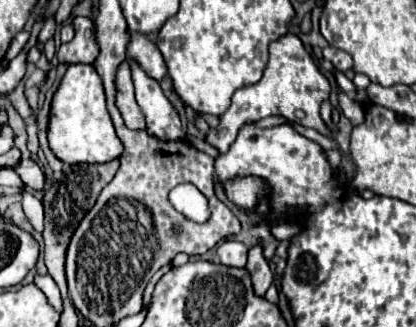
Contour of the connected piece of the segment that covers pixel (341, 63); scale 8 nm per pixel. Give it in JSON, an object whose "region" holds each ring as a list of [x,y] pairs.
{"region":[[[333,46],[323,48],[323,58],[327,58],[339,72],[345,72],[353,66],[353,58],[345,50],[339,50],[339,48],[333,48]]]}

